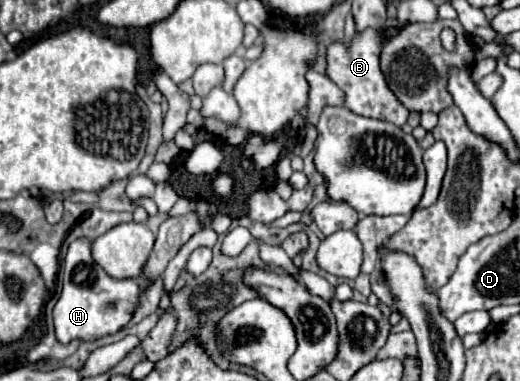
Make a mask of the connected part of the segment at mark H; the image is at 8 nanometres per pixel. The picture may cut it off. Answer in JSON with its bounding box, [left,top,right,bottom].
[54,237,140,343]

